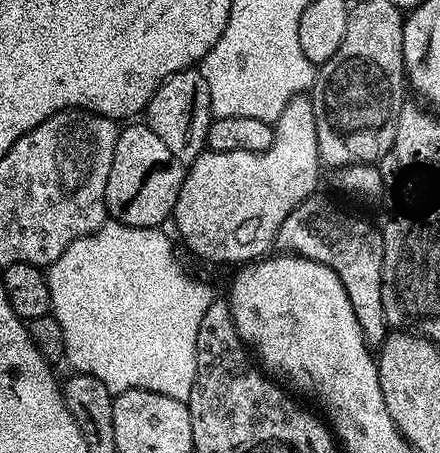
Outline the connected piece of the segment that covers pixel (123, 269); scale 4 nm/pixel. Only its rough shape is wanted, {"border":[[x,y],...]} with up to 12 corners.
{"border":[[105,221],[47,267],[64,358],[187,402],[214,301],[163,229]]}

